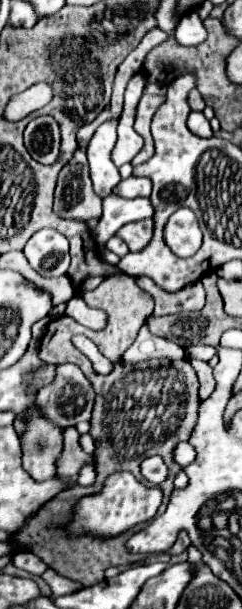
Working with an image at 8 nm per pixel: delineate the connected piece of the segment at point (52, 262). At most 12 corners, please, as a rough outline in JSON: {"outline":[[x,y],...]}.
{"outline":[[41,229],[23,247],[43,277],[69,267],[69,243],[55,229]]}

